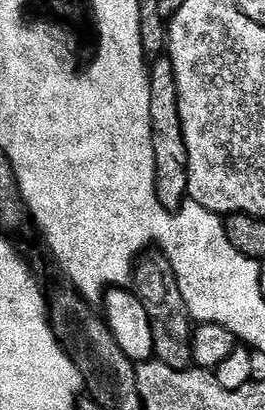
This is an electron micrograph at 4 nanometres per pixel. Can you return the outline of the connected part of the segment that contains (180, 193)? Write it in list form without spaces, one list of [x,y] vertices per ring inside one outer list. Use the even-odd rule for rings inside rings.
[[[159,56],[149,66],[149,124],[153,132],[153,160],[155,161],[155,191],[157,200],[172,212],[187,198],[189,184],[189,152],[181,128],[181,108],[177,100],[177,76],[170,57]]]

